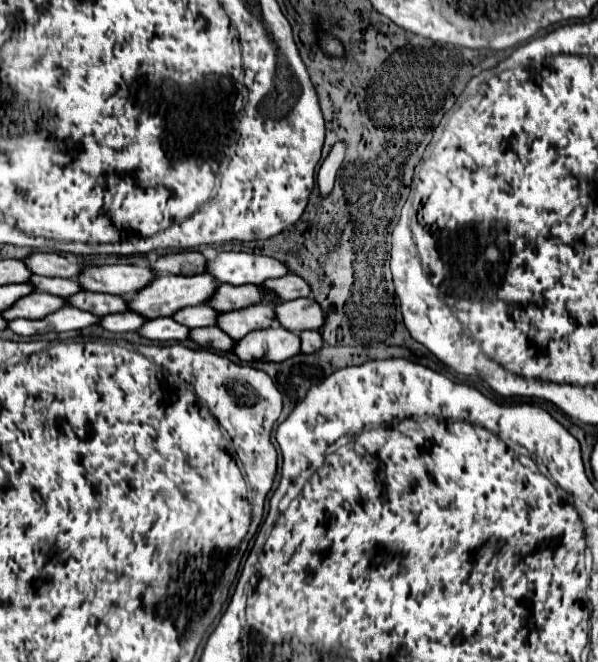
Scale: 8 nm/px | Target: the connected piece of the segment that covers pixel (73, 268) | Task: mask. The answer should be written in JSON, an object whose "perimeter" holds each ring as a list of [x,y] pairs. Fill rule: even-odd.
{"perimeter":[[[33,253],[25,261],[27,261],[27,267],[35,275],[43,275],[43,277],[69,277],[69,279],[75,279],[85,269],[81,263],[69,261],[67,257],[63,257],[59,253]]]}

